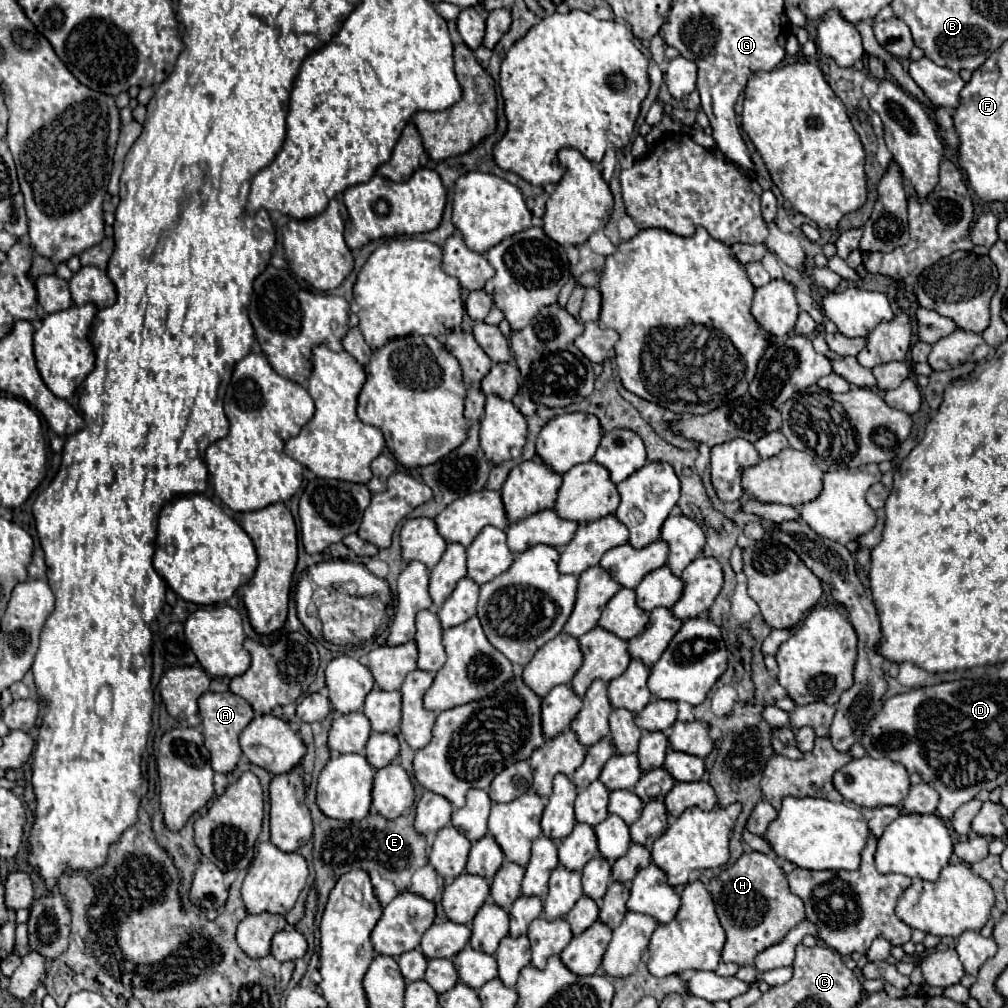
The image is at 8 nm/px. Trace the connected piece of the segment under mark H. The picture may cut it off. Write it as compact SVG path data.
M744 852L730 868L722 870L710 880L708 890L714 898L720 924L726 930L726 944L722 950L724 962L754 966L758 952L774 942L780 942L796 924L806 918L802 900L790 894L786 886L784 872L772 856L762 852Z

